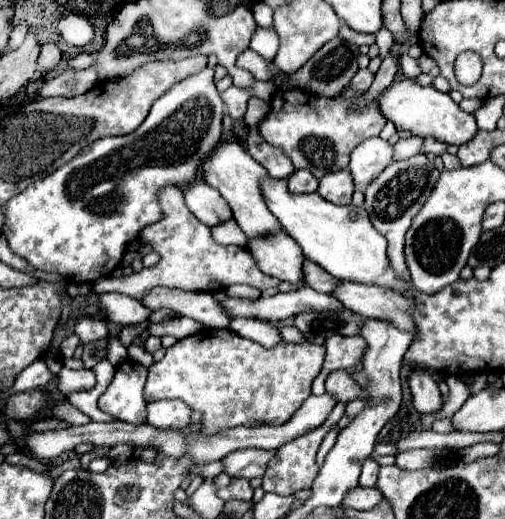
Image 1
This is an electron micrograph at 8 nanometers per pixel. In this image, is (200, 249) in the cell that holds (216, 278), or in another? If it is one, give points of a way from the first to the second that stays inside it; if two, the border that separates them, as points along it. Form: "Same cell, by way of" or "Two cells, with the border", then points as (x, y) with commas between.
Same cell, by way of (216, 274)

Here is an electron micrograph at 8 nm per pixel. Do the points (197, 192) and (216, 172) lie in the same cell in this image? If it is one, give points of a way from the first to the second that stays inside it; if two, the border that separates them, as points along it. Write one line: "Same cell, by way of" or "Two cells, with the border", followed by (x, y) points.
Two cells, with the border (199, 178), (220, 192), (222, 199), (231, 209), (232, 218)

